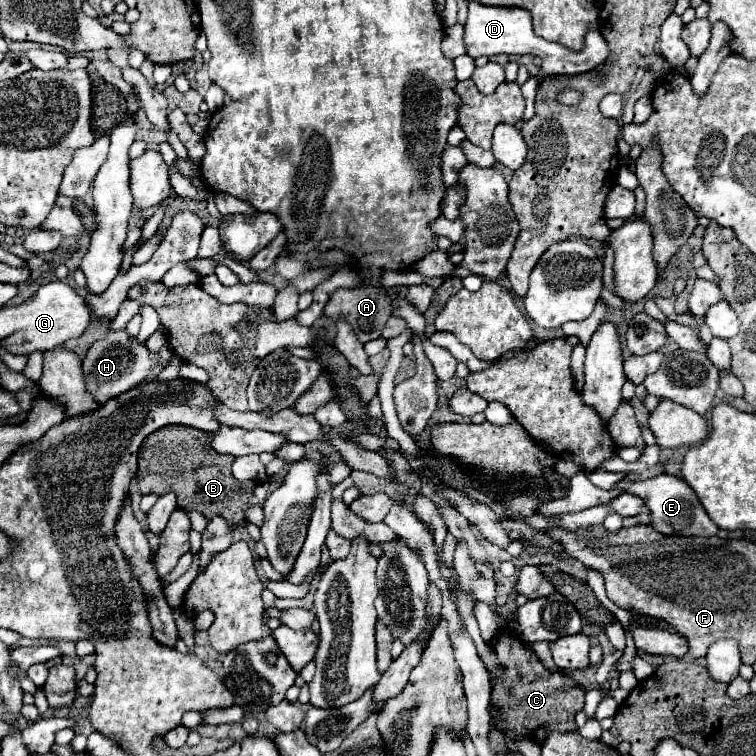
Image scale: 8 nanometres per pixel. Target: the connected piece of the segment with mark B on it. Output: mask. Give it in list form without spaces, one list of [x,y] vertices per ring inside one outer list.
[[[169,425],[157,429],[141,443],[137,483],[141,493],[163,495],[167,491],[173,491],[181,509],[197,509],[207,519],[221,515],[237,527],[243,521],[247,505],[257,503],[253,495],[255,481],[237,481],[231,475],[233,457],[213,451],[211,437],[211,433],[183,425]]]

